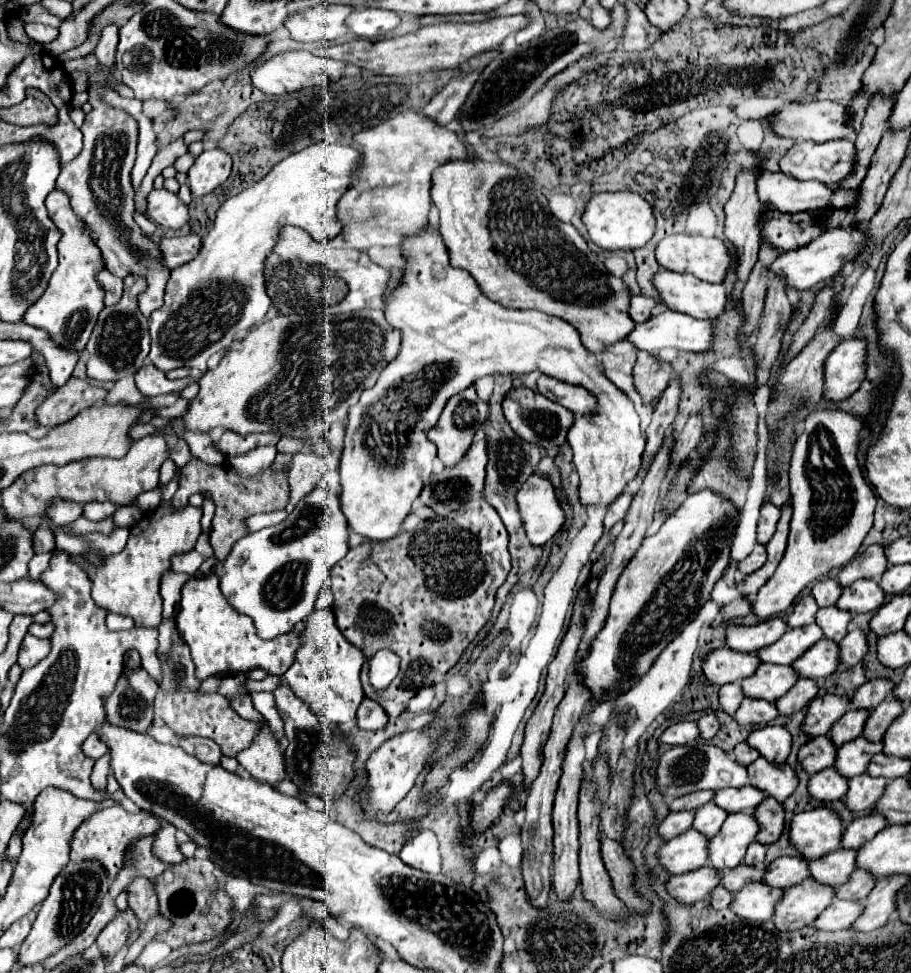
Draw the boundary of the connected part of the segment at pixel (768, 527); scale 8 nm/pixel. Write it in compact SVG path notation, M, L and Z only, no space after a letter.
M763 504L761 506L761 516L759 516L759 524L757 524L757 542L759 544L767 544L775 532L777 520L781 516L781 510L773 504Z

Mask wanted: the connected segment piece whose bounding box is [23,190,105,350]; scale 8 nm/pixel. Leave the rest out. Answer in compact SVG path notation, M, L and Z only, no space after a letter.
M53 190L47 196L45 204L49 210L49 218L63 234L59 240L59 266L53 272L43 296L25 312L23 320L31 326L45 328L51 334L51 338L57 344L61 344L63 348L83 350L95 328L99 312L105 308L105 304L103 304L105 292L103 292L101 284L97 284L97 272L101 272L105 268L103 256L101 256L101 250L97 248L95 240L91 238L87 226L73 212L73 208L69 204L69 196L65 192Z

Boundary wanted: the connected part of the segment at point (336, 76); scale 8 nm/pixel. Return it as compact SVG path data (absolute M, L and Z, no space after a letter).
M303 50L283 52L283 54L273 56L265 64L253 68L251 70L251 80L261 92L265 92L269 96L283 96L283 94L289 94L289 92L299 92L299 90L309 88L309 86L333 84L333 82L343 78L345 66L347 66L347 62L331 60L327 56L317 56L317 54L311 54L311 52L303 52Z

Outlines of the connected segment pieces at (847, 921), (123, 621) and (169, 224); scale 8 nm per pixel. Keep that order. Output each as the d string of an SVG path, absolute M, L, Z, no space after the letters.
M833 900L833 904L829 904L829 908L825 908L825 912L821 912L821 916L817 916L817 920L813 922L813 926L817 930L843 930L849 928L853 924L853 920L859 918L863 906L861 902L849 902L849 900Z
M109 614L105 618L105 624L109 630L131 630L133 628L133 620L127 616L119 616L119 614Z
M151 190L147 196L147 218L161 228L179 230L189 222L187 206L181 206L177 194L163 190Z

